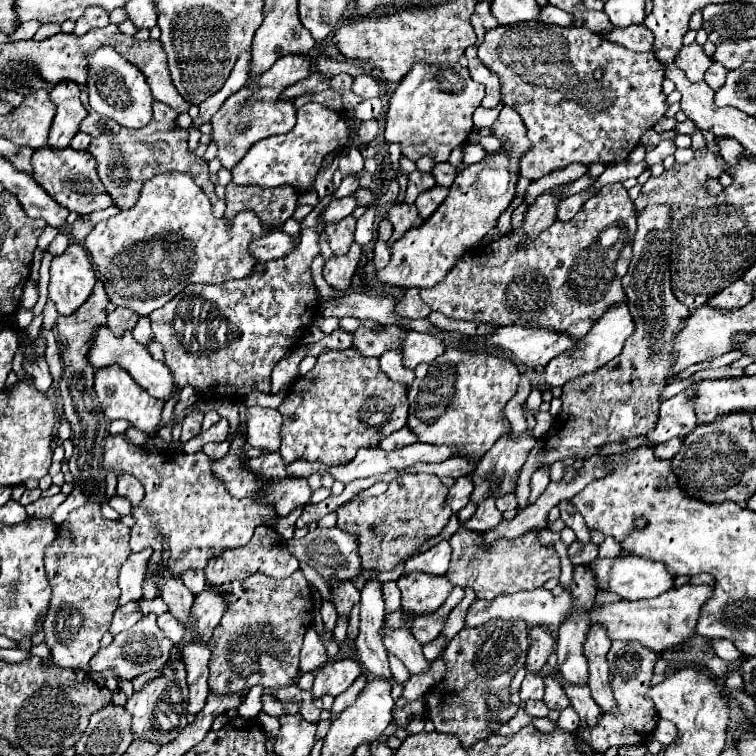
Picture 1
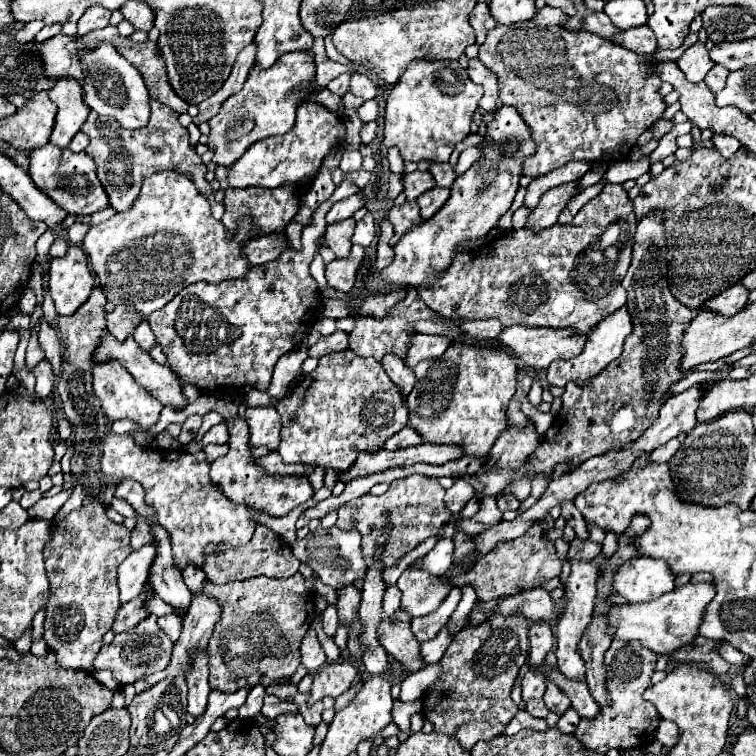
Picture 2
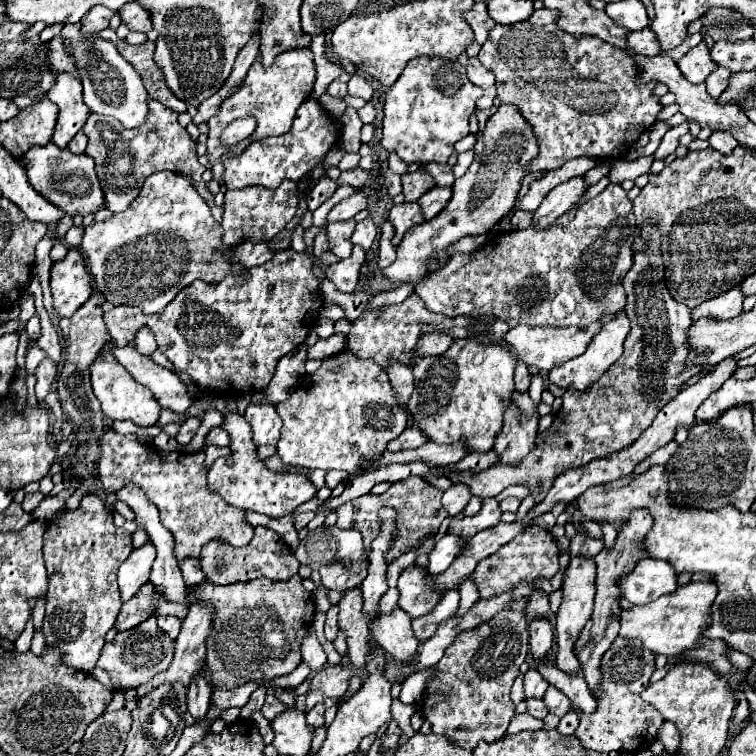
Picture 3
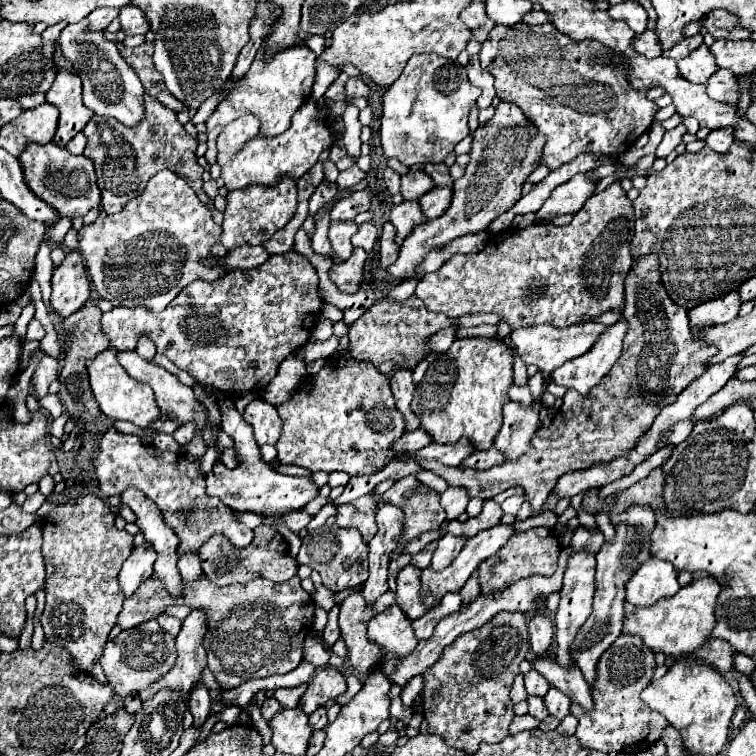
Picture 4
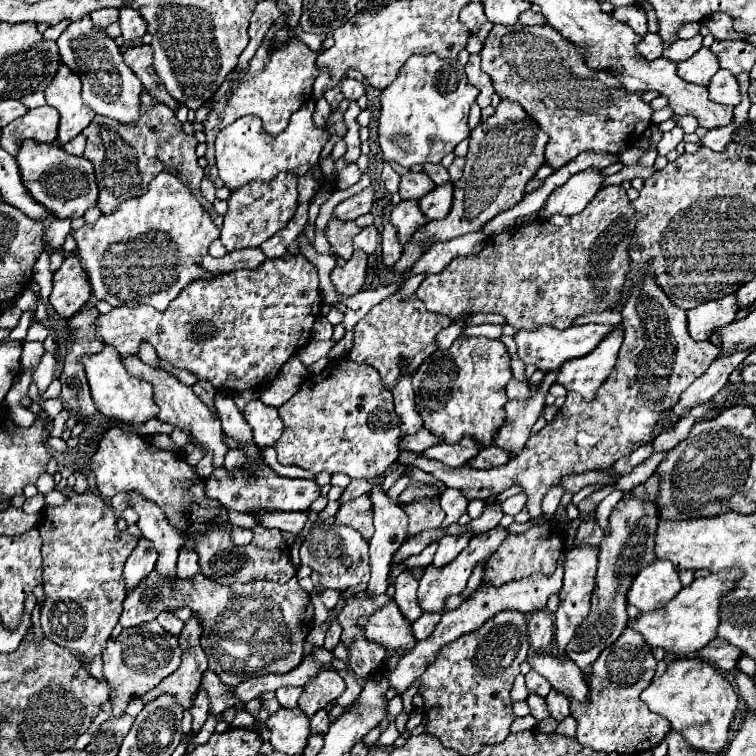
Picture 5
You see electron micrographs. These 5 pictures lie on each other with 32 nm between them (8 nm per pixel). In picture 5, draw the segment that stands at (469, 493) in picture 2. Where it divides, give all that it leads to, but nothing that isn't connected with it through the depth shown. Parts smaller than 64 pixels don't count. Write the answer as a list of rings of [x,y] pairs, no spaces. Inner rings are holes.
[[[446,488],[446,492],[440,494],[440,502],[446,512],[442,528],[450,526],[452,522],[458,522],[458,518],[466,512],[466,506],[468,506],[468,498],[464,496],[462,490],[456,490],[456,488]]]

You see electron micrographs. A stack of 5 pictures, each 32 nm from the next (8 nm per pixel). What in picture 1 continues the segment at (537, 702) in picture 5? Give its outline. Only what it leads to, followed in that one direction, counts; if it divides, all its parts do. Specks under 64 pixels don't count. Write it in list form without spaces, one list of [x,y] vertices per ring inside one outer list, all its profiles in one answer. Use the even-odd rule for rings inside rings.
[[[528,700],[526,706],[524,706],[524,710],[532,718],[542,718],[542,716],[548,716],[548,712],[550,712],[550,708],[542,700]]]

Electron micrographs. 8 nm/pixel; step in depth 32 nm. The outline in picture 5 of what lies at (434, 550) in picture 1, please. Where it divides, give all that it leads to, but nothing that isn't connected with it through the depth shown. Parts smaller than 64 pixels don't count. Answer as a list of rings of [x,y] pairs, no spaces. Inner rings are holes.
[[[446,534],[444,538],[438,540],[438,550],[434,554],[434,568],[444,568],[448,566],[468,544],[468,540],[472,538],[472,534],[460,534],[460,536],[450,536]]]

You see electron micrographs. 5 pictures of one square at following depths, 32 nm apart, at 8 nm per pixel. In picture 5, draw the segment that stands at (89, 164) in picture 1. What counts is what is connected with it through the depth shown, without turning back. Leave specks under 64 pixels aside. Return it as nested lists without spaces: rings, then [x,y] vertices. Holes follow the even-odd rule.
[[[26,140],[16,160],[20,164],[24,184],[28,184],[28,192],[32,192],[40,204],[52,208],[56,218],[80,218],[88,208],[98,206],[94,166],[84,156],[72,156],[56,144],[36,144],[34,140]]]

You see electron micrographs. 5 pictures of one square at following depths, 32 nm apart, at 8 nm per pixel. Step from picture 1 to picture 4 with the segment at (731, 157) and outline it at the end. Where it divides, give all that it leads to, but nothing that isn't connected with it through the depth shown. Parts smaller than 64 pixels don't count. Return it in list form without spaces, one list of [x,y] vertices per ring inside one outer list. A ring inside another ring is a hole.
[[[720,128],[716,132],[710,132],[706,138],[708,148],[716,150],[716,152],[728,152],[732,144],[736,144],[734,136],[732,136],[732,128]]]

